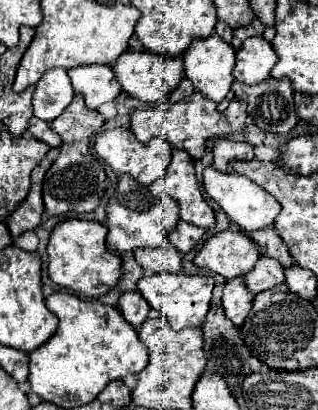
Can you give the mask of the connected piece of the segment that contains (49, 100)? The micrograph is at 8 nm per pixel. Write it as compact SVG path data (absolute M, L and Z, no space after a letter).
M50 69L36 85L32 107L34 115L44 121L54 121L74 99L74 89L66 69Z

